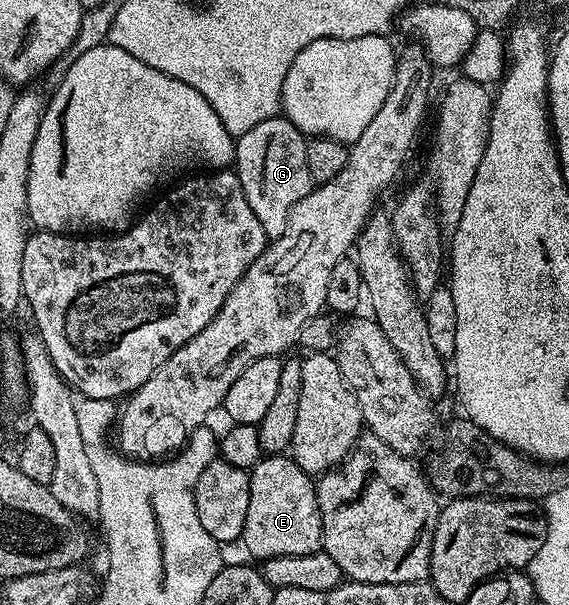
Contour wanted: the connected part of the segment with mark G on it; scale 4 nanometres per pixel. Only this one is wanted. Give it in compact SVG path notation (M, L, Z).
M282 114L252 126L252 130L237 137L233 167L240 178L240 186L244 186L244 197L267 238L277 238L286 233L292 206L312 190L306 142L307 137L302 131Z

